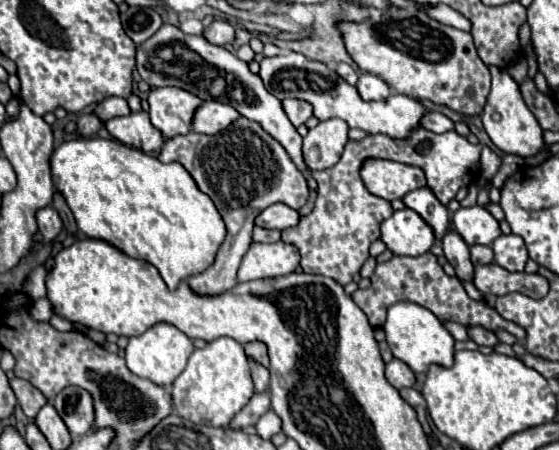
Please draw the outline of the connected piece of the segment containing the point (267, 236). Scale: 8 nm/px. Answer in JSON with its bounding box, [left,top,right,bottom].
[253,228,281,242]

